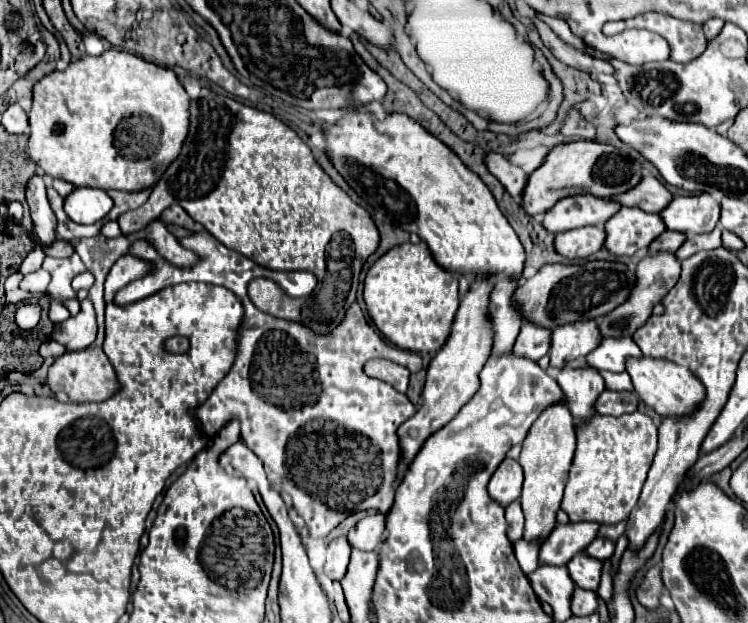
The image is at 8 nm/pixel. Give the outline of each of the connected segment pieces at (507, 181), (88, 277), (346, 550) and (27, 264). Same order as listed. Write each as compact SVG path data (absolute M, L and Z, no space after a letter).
M485 153L485 163L487 163L487 169L491 171L491 175L495 175L501 185L507 189L509 195L513 195L515 199L521 197L521 191L523 191L523 185L527 181L527 173L523 173L517 165L509 163L503 155L499 153Z
M85 271L85 273L77 275L71 285L75 291L79 291L79 289L91 289L91 285L93 285L93 275Z
M337 537L329 543L327 563L325 563L325 575L329 579L333 579L333 581L343 579L343 575L347 571L347 563L349 563L349 553L351 553L351 547L345 537Z
M27 231L27 235L33 241L33 249L31 249L31 252L26 256L18 270L22 275L39 270L45 258L45 253L43 252L42 246L39 245L39 239L35 237L35 233L33 231Z

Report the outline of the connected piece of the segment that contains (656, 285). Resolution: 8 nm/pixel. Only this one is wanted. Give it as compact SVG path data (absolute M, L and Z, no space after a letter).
M657 253L657 255L647 255L635 271L635 287L631 289L631 295L627 297L627 303L621 303L619 307L615 307L615 311L609 311L607 315L603 315L601 323L599 323L599 331L601 337L631 337L633 331L637 331L639 327L643 327L643 323L647 323L647 319L653 315L653 307L657 303L663 301L663 297L667 295L667 291L677 283L681 273L681 263L675 259L673 253Z

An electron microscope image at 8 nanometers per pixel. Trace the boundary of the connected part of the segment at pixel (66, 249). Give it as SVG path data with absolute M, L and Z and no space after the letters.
M57 239L51 247L43 247L43 249L51 257L69 257L73 253L73 245L67 241L61 241L61 239Z

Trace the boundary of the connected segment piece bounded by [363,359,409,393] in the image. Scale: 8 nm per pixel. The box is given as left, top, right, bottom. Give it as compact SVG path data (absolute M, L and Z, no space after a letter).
M371 359L365 363L365 375L371 375L375 379L381 379L385 383L391 383L395 389L399 389L401 393L407 391L407 383L409 383L409 371L393 361L387 359Z

